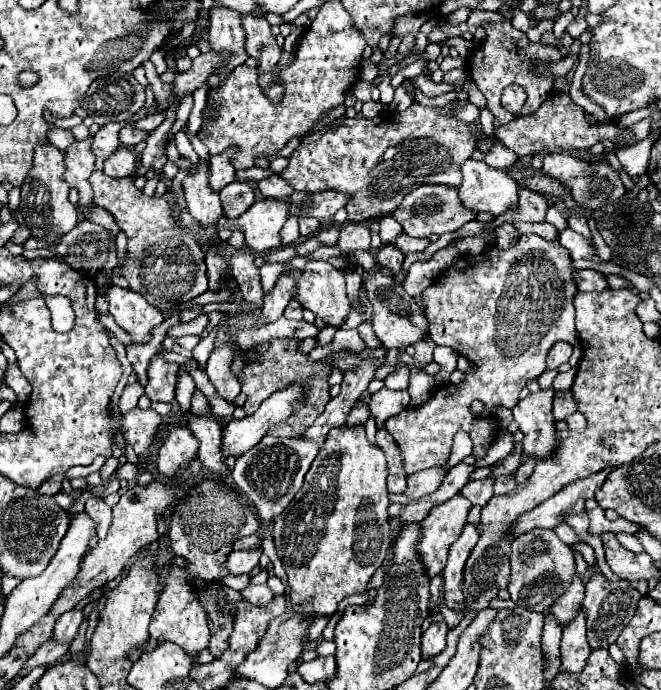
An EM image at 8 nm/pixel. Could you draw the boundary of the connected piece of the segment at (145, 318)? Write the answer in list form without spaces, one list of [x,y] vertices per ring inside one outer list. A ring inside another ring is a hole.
[[[112,286],[106,298],[116,324],[122,326],[134,338],[134,342],[146,344],[152,338],[152,328],[164,322],[162,312],[136,292]]]

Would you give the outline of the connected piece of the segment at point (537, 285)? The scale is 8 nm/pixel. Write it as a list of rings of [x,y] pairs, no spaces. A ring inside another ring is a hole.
[[[524,234],[518,238],[518,242],[506,250],[500,250],[498,246],[492,246],[484,250],[478,256],[464,254],[460,256],[442,276],[438,276],[424,292],[422,300],[426,304],[426,318],[430,322],[430,338],[440,346],[450,346],[464,358],[468,358],[474,364],[474,374],[466,376],[460,386],[450,384],[444,388],[444,392],[436,391],[432,398],[422,404],[420,408],[406,408],[398,416],[388,418],[388,432],[396,440],[400,452],[402,452],[402,464],[408,476],[432,468],[432,466],[444,466],[450,456],[452,448],[452,436],[458,430],[466,430],[474,442],[474,454],[482,458],[486,454],[486,448],[496,438],[498,430],[488,428],[488,422],[482,422],[484,418],[490,418],[492,406],[506,406],[512,408],[518,402],[520,390],[526,386],[530,378],[538,378],[546,370],[546,354],[556,342],[568,342],[572,346],[578,346],[578,334],[574,332],[574,296],[578,292],[578,286],[574,282],[576,268],[572,266],[572,258],[568,256],[568,250],[560,242],[546,240],[536,234]],[[472,400],[480,400],[486,404],[486,414],[480,418],[470,412]]]

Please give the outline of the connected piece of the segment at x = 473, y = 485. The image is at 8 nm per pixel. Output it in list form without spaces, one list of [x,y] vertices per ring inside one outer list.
[[[484,478],[484,480],[472,480],[470,484],[466,484],[460,494],[464,498],[468,498],[472,504],[476,506],[484,506],[492,494],[494,494],[494,478]]]

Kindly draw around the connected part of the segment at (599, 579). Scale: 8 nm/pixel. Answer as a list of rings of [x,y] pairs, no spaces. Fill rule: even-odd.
[[[600,572],[590,576],[590,580],[586,582],[586,598],[584,598],[582,606],[588,616],[588,644],[592,650],[596,650],[600,646],[608,648],[610,644],[616,642],[622,628],[632,620],[640,598],[642,598],[642,594],[636,588],[632,588],[630,582],[626,582],[626,580],[608,580]]]

